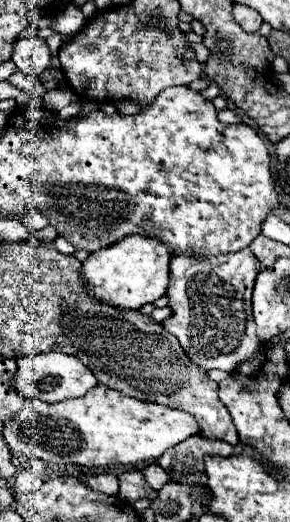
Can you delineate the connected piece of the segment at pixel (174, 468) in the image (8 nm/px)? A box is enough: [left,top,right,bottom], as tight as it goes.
[158,436,234,484]

